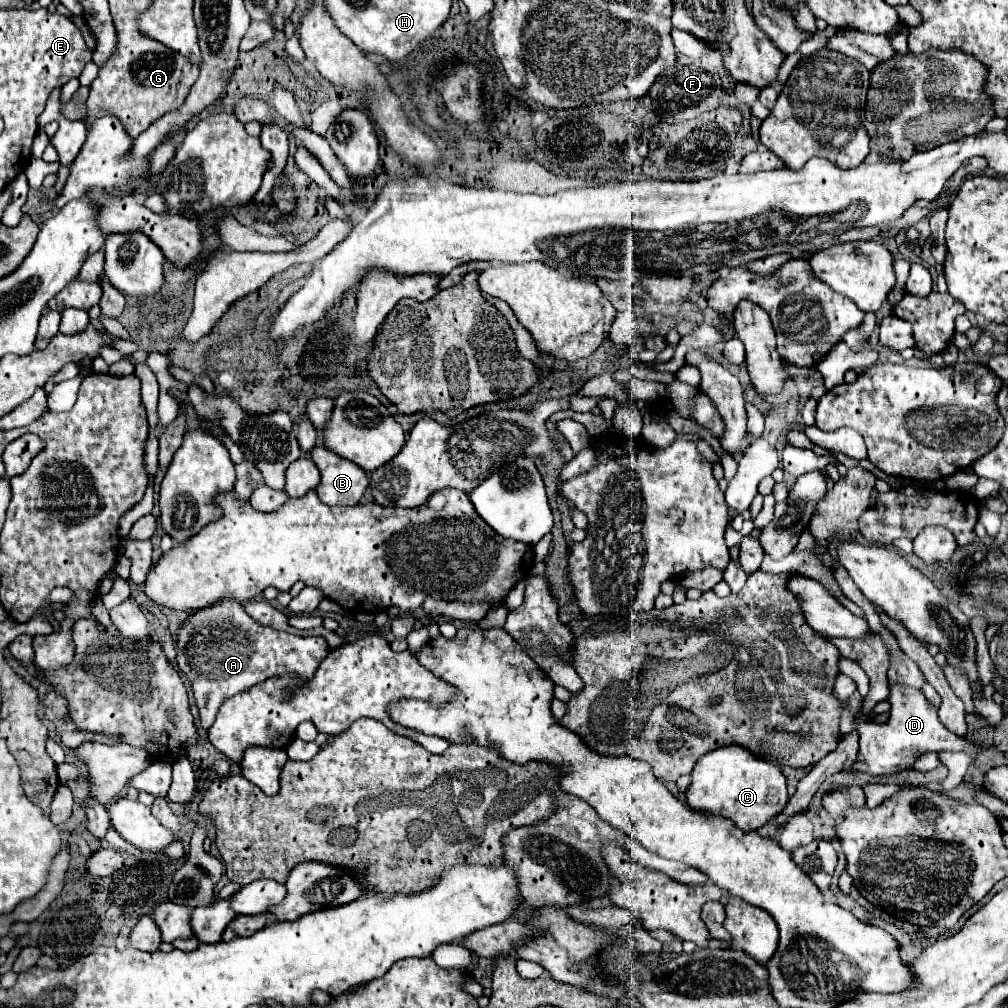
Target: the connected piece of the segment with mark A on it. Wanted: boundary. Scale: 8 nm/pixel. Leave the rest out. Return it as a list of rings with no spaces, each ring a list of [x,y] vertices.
[[[224,599],[186,619],[178,631],[176,651],[178,665],[192,685],[200,723],[204,729],[210,729],[220,701],[228,695],[250,689],[268,677],[296,675],[302,681],[310,681],[322,659],[328,655],[328,645],[322,637],[298,637],[264,627],[256,623],[238,601]]]

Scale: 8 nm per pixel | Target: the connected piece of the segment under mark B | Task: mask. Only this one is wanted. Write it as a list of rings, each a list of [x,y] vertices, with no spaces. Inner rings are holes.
[[[324,445],[312,449],[310,457],[322,475],[322,481],[316,487],[316,493],[322,503],[356,505],[360,501],[368,487],[368,477],[358,465],[338,457]]]

